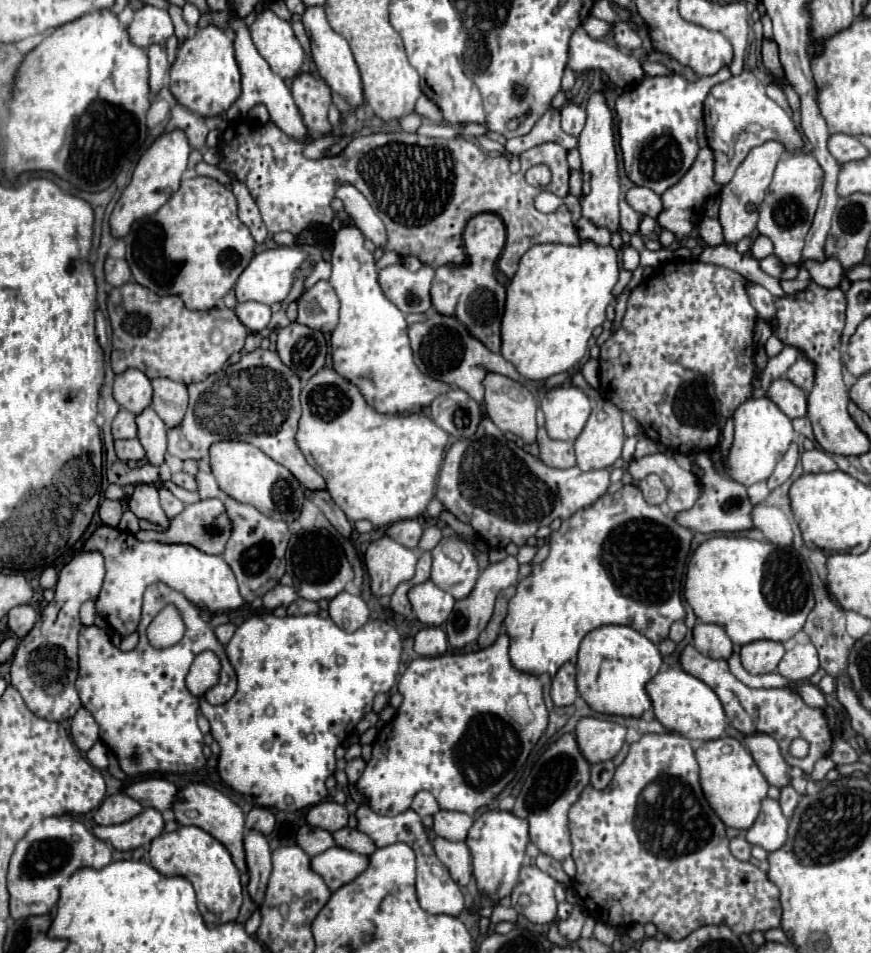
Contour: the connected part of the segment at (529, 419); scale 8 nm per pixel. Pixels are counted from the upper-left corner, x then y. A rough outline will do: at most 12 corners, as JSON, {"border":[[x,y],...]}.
{"border":[[487,373],[485,411],[533,443],[537,403],[521,381]]}

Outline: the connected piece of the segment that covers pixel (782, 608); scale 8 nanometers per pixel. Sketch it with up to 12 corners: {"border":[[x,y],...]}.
{"border":[[711,537],[683,595],[737,645],[785,643],[815,601],[793,547]]}

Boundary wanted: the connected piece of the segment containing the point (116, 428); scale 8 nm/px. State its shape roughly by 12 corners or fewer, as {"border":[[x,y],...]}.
{"border":[[121,409],[113,419],[115,439],[137,437],[135,415]]}

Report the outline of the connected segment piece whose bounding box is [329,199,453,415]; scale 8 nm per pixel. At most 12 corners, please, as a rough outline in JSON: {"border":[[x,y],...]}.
{"border":[[337,231],[333,369],[379,413],[421,413],[453,387],[415,369],[405,315],[373,253]]}

